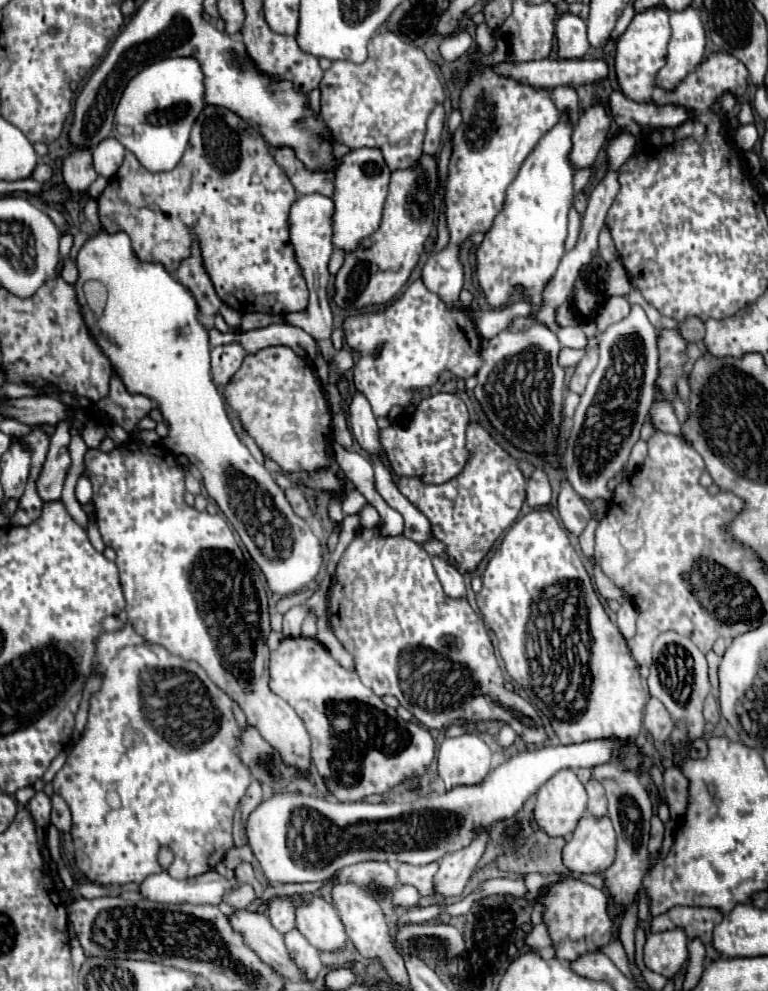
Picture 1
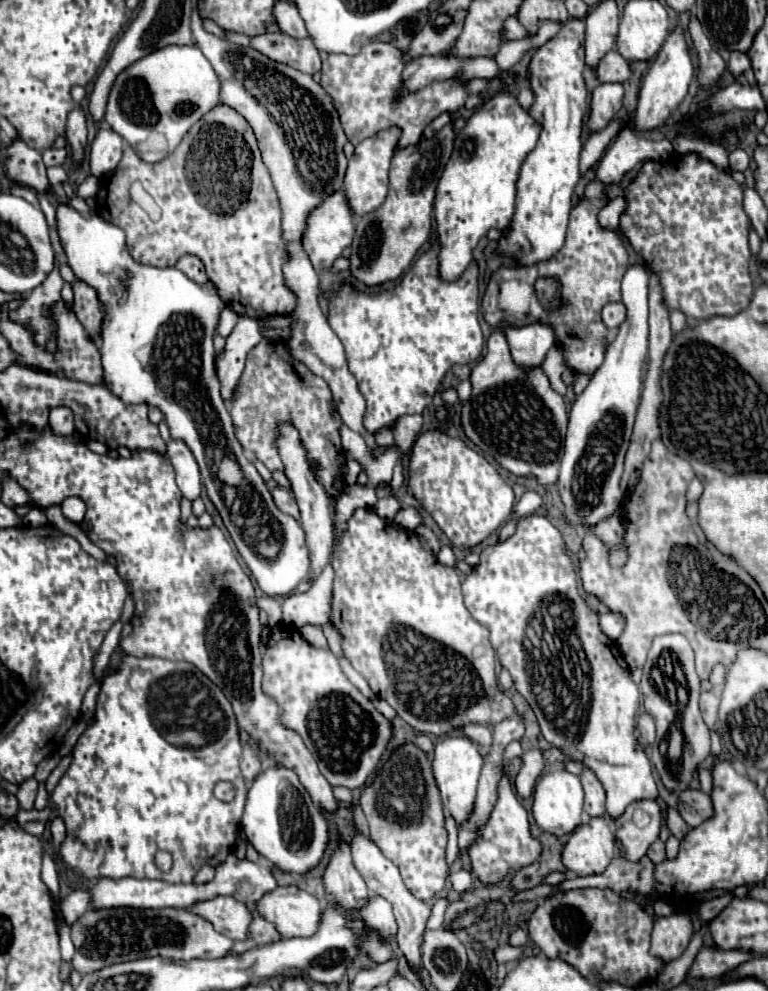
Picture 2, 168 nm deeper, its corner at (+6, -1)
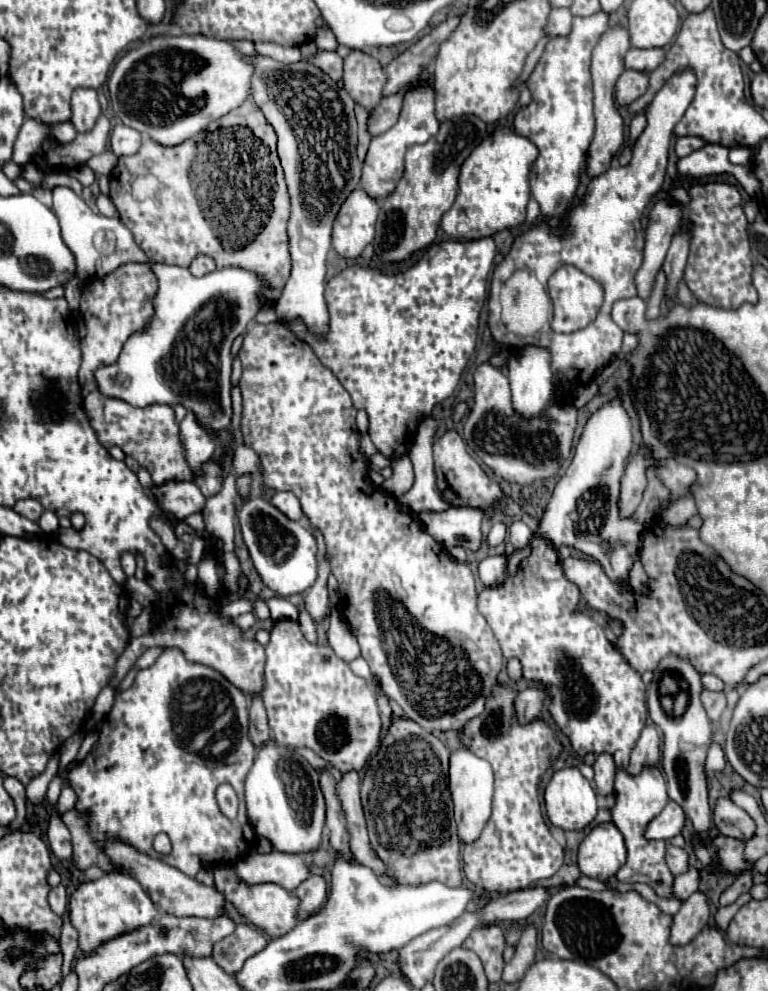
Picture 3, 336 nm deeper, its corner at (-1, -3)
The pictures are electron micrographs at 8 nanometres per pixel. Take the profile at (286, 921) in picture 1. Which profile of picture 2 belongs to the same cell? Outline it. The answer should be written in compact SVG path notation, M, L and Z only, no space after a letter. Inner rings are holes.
M255 916L253 918L253 924L249 924L249 940L237 940L235 946L233 946L233 954L241 954L241 952L247 952L255 946L263 946L267 942L273 942L273 940L279 940L279 932L275 930L273 924L265 922L263 918Z

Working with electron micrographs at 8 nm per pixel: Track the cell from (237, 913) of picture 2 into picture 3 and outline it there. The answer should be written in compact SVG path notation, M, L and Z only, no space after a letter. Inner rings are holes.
M110 842L106 846L108 856L116 866L120 866L120 872L136 878L148 894L152 894L152 900L156 906L160 906L162 912L172 916L198 916L198 918L220 918L226 916L226 898L216 886L206 886L196 882L194 878L182 874L174 866L168 866L166 862L160 862L156 858L148 858L146 854L140 854L138 850L132 850L132 846L124 846L122 842Z

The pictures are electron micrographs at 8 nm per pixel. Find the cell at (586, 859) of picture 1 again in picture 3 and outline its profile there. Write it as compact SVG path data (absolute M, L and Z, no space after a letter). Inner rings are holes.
M612 822L598 824L580 842L578 868L584 876L604 882L610 876L614 876L624 862L626 862L624 838Z

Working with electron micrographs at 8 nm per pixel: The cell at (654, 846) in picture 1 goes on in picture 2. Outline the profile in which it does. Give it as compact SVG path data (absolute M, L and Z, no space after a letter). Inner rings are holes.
M661 840L653 842L653 844L651 844L651 848L647 850L647 856L649 856L655 864L661 864L663 860L667 860L667 856L665 856L665 844L663 844Z

